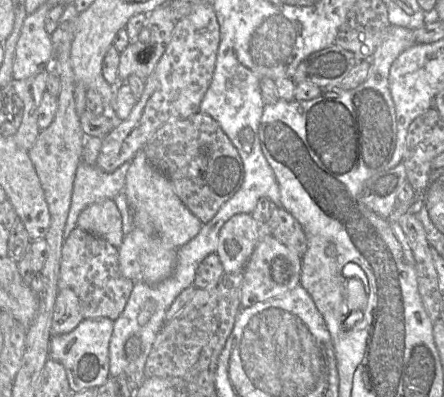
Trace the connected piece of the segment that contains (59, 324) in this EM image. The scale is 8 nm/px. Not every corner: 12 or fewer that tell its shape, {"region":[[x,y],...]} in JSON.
{"region":[[59,288],[52,336],[71,332],[83,319],[76,294]]}

